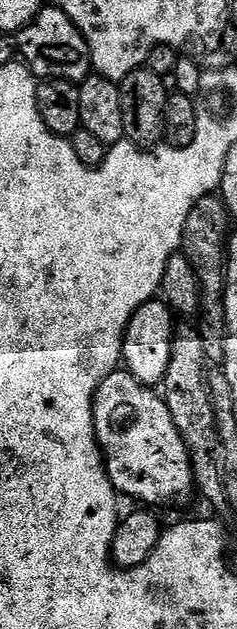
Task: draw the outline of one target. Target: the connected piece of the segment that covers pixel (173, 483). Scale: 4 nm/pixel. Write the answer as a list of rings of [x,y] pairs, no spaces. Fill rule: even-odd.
[[[126,368],[114,370],[97,388],[92,402],[95,417],[95,438],[103,449],[107,475],[120,495],[136,498],[136,503],[160,508],[166,502],[183,502],[197,490],[195,473],[191,467],[191,448],[179,431],[175,418],[169,412],[162,393],[158,389],[138,382]]]

